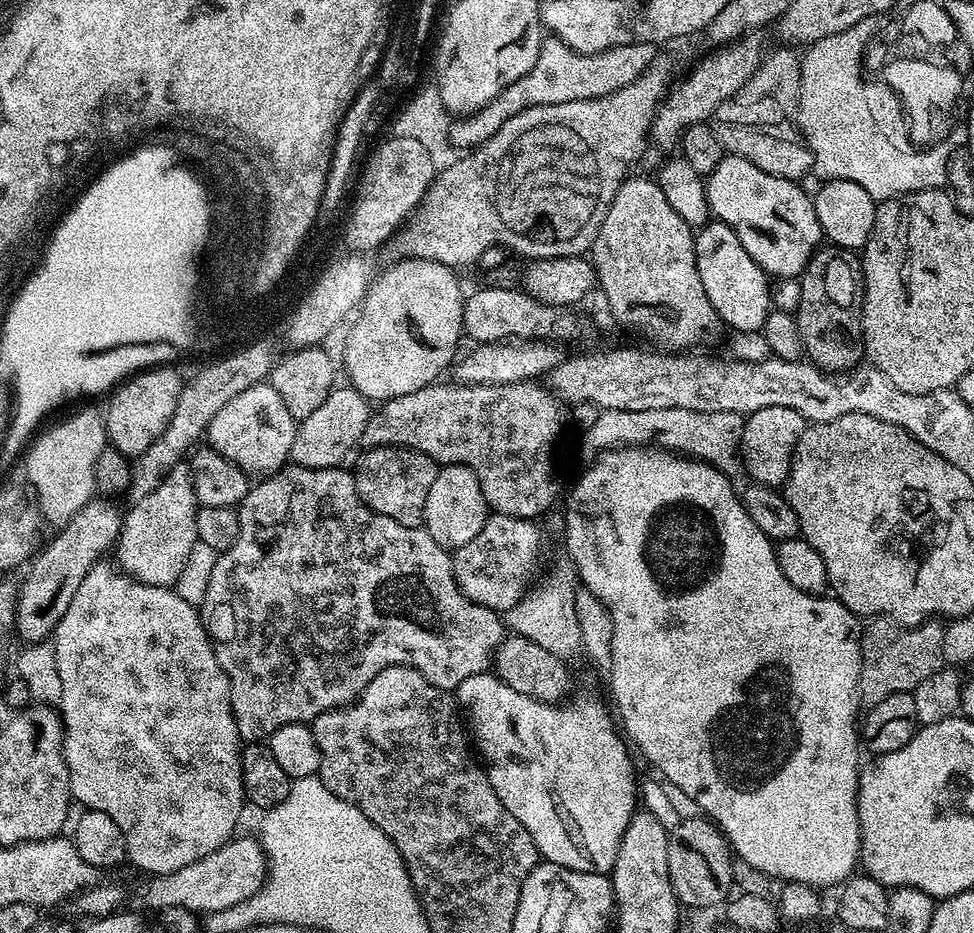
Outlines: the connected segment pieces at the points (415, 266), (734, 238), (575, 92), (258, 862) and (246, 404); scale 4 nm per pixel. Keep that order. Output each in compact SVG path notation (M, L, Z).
M396 260L393 265L393 268L386 269L381 276L379 273L373 279L372 287L364 298L362 311L355 317L356 325L344 344L347 383L361 392L369 402L393 400L402 394L414 394L414 390L422 390L428 384L437 383L443 377L440 375L444 367L453 363L457 355L456 347L464 332L466 296L460 293L457 273L453 269L433 260Z
M712 218L703 228L695 233L696 238L696 265L698 266L698 278L702 278L702 286L706 289L706 298L710 298L710 306L720 315L721 321L728 324L736 332L759 333L764 327L770 311L770 277L767 272L761 270L758 262L746 254L742 242L738 242L738 234L730 230L721 220Z
M548 38L540 48L540 57L524 77L518 78L502 94L498 94L486 106L469 116L453 119L450 124L451 147L471 150L486 143L514 114L534 106L546 106L558 102L589 100L610 94L641 76L658 55L655 44L627 44L607 48L605 52L576 52L560 40Z
M248 836L233 838L227 844L214 850L206 858L198 862L190 862L190 866L182 866L174 874L165 876L148 876L130 892L130 904L137 913L156 912L169 908L184 908L197 914L211 914L230 910L230 906L238 906L238 902L246 902L264 885L268 874L268 858L260 846L259 839Z
M261 382L235 395L214 416L206 433L209 445L248 476L272 475L285 467L292 453L297 421L271 383Z

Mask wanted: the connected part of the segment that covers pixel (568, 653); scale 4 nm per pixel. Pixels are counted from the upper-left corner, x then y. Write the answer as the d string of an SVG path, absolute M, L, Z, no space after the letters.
M562 561L544 580L537 582L511 609L505 611L505 627L513 634L530 638L555 657L568 662L581 653L581 630L574 598L578 587L576 570L569 561Z

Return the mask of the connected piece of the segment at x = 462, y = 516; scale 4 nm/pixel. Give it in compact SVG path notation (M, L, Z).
M447 464L437 471L434 483L427 494L423 523L434 542L438 542L449 552L454 552L480 532L489 515L490 509L485 502L485 495L482 494L481 483L469 467Z

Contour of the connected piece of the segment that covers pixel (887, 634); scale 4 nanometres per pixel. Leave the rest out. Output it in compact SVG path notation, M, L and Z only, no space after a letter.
M872 618L863 625L860 637L860 699L871 706L890 698L890 694L915 692L916 687L945 663L942 638L945 625L939 619L929 618L916 628L905 628L887 618Z

